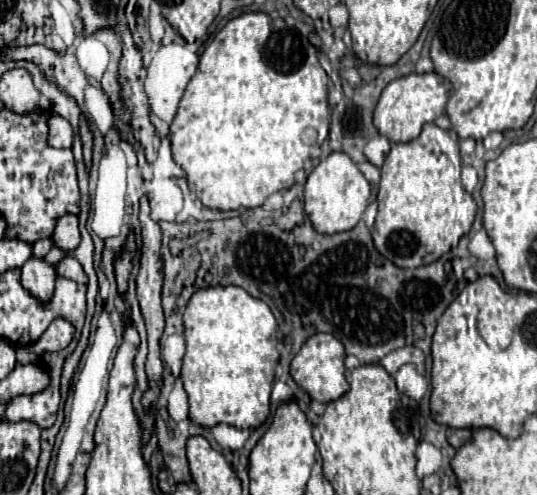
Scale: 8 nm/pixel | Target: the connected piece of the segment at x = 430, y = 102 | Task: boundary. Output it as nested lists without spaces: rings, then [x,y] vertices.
[[[436,72],[428,74],[408,74],[390,82],[380,94],[378,106],[374,110],[374,126],[390,142],[408,142],[420,134],[420,128],[426,122],[434,122],[444,114],[446,102],[450,98],[452,84]]]

